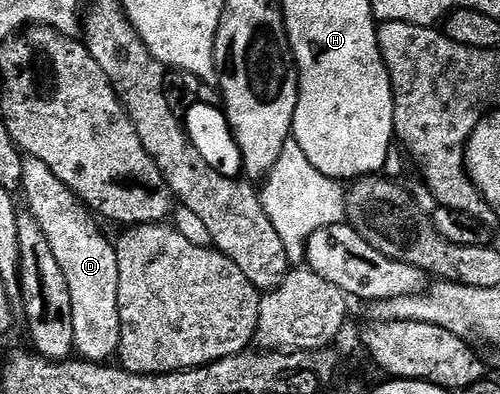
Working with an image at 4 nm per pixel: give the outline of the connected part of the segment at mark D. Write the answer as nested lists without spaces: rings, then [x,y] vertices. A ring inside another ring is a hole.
[[[24,158],[21,194],[26,195],[29,214],[34,215],[40,229],[44,229],[48,246],[64,272],[64,281],[68,281],[68,293],[72,293],[75,352],[92,363],[113,360],[120,345],[120,269],[115,244],[106,240],[86,204],[60,181],[60,177],[56,177],[56,173],[52,173],[52,169],[48,169],[48,165],[44,165],[44,161]]]

